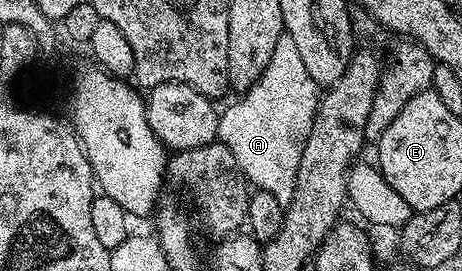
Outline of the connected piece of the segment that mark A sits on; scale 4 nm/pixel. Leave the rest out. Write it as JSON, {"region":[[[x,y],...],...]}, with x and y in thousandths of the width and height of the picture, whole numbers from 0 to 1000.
{"region":[[[608,125],[576,251],[515,365],[522,365],[515,380],[504,380],[489,410],[476,413],[470,513],[491,535],[491,550],[500,550],[515,635],[554,701],[587,712],[608,768],[623,768],[636,745],[649,583],[656,579],[658,535],[667,520],[690,384],[690,310],[673,284],[673,269],[665,269],[665,240],[656,232],[656,210],[647,210],[647,181],[639,181],[626,129]]]}

